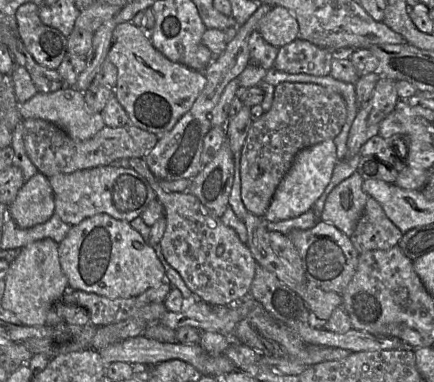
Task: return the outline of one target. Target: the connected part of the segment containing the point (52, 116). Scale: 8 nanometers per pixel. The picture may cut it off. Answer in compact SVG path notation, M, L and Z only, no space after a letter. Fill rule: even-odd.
M62 88L51 93L37 92L30 100L20 104L19 113L22 120L34 118L51 122L77 141L87 140L105 127L101 113L89 111L84 100L84 93L74 88Z

